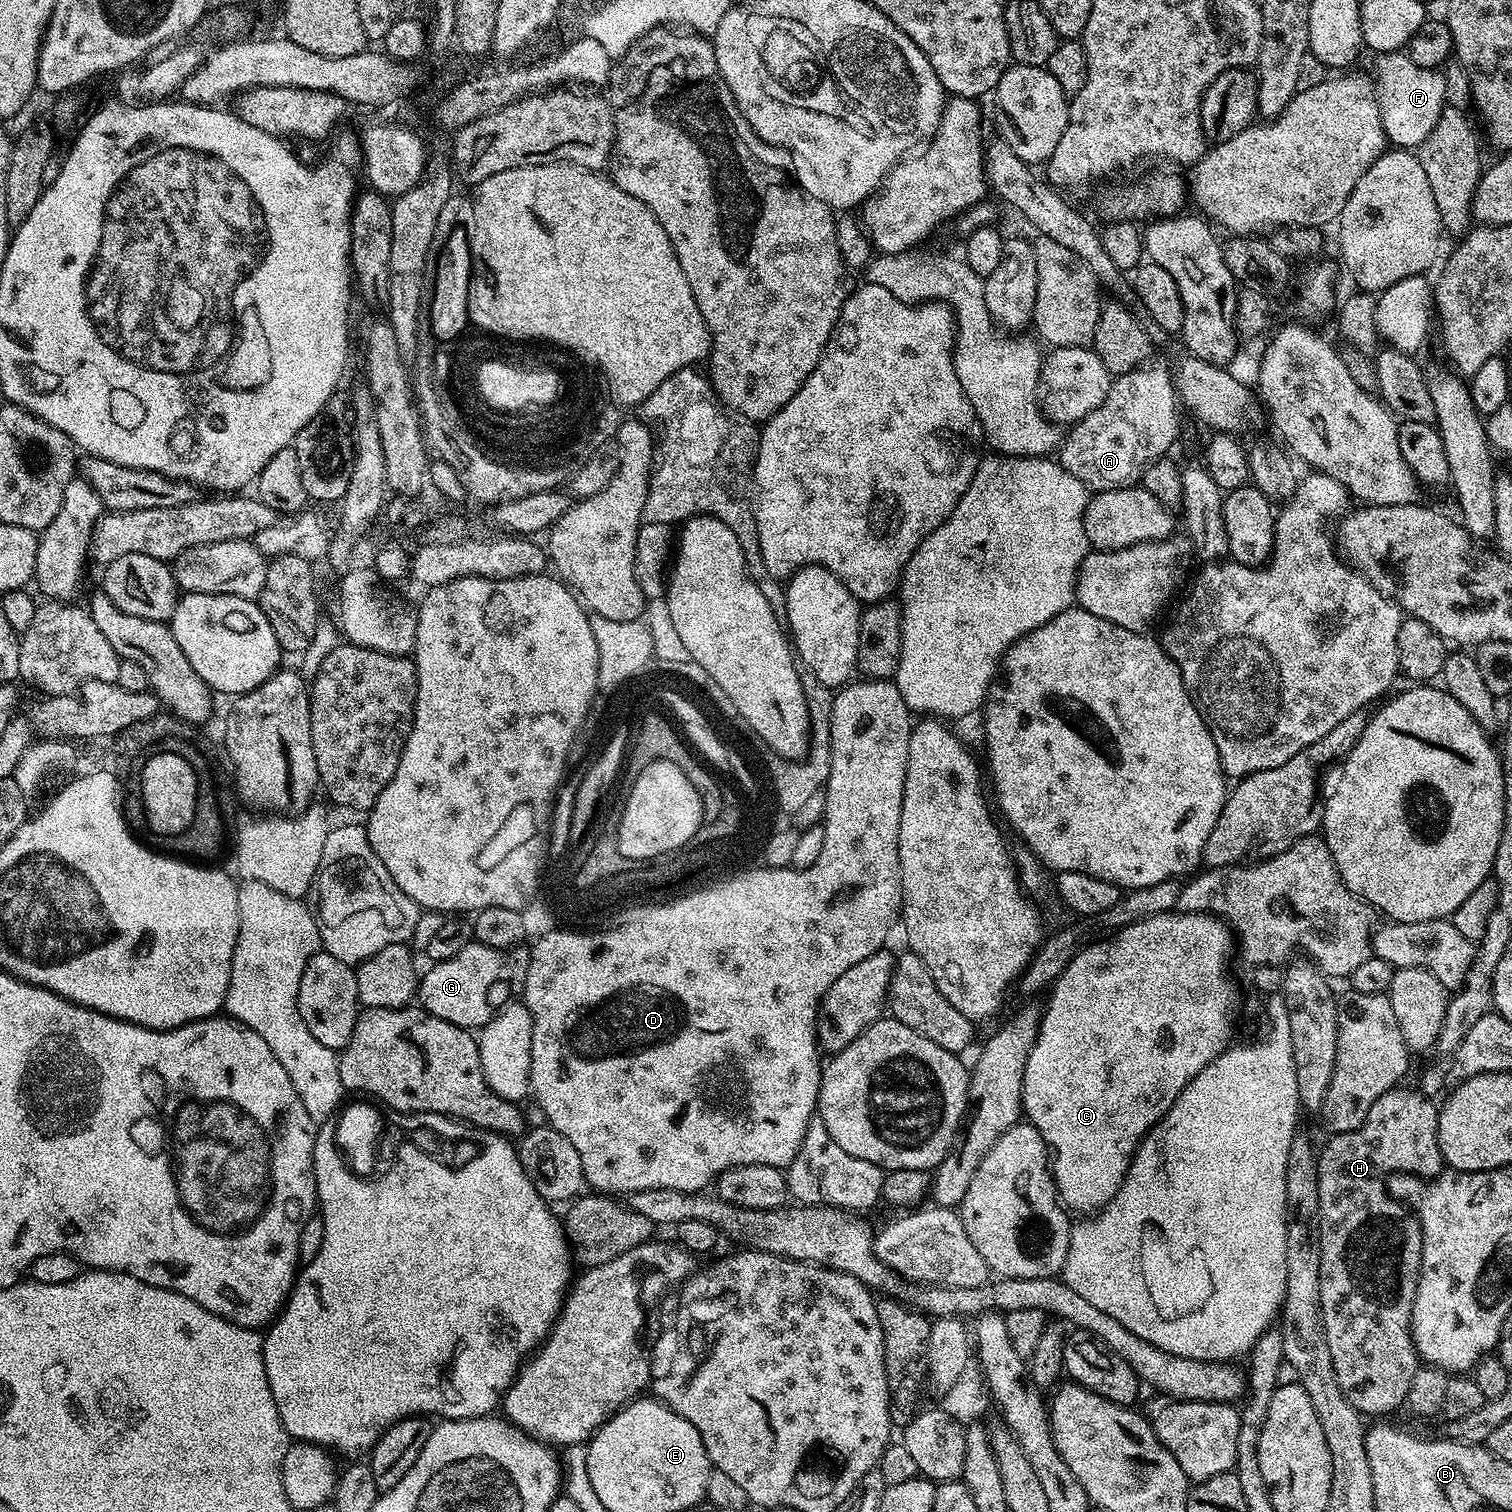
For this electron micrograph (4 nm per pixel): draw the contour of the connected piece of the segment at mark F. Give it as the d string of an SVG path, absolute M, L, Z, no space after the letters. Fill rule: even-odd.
M1403 51L1381 52L1375 57L1376 101L1389 145L1400 150L1416 150L1434 128L1446 107L1446 82L1443 71L1414 66Z

